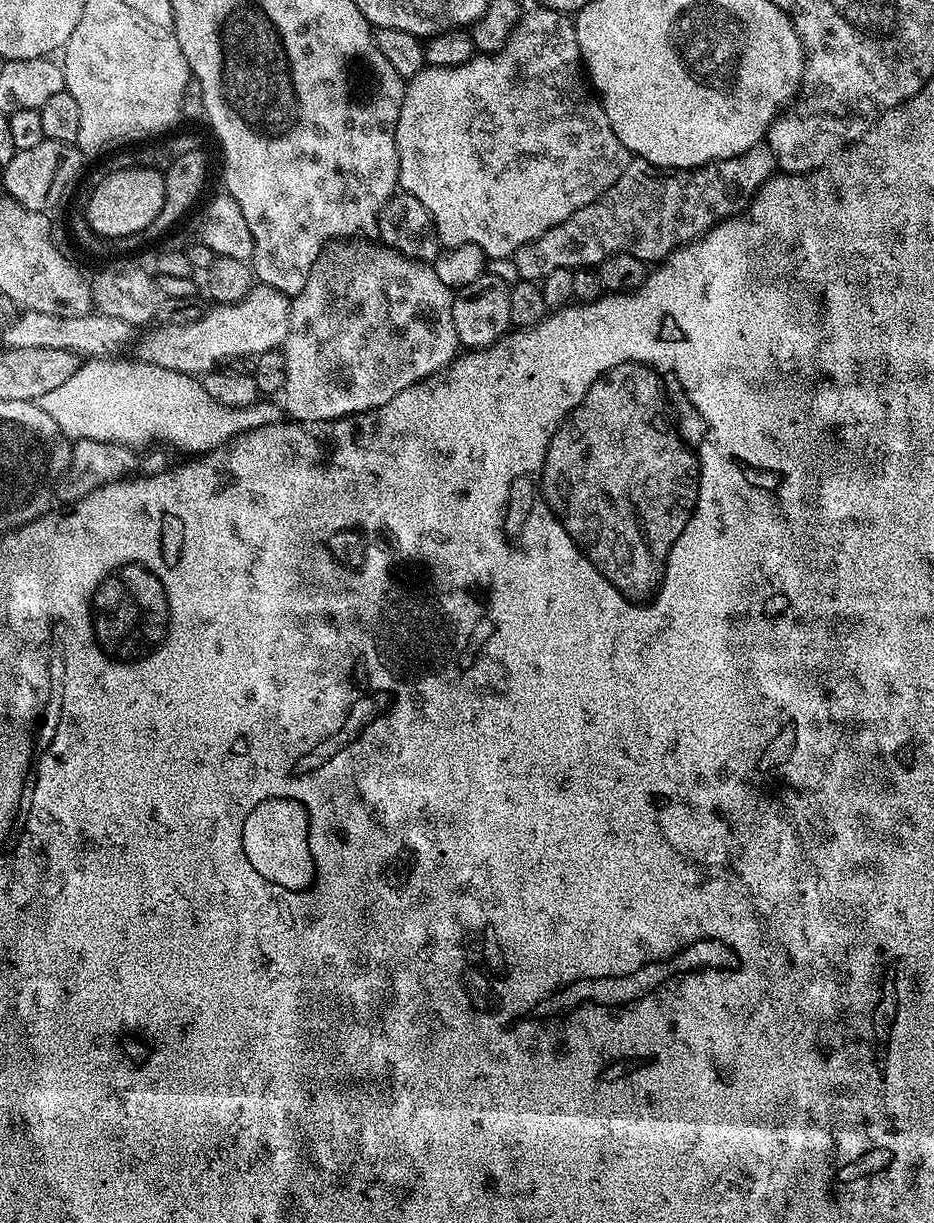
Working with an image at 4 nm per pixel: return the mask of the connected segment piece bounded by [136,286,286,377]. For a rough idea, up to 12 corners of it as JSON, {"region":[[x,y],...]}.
{"region":[[253,287],[189,324],[153,327],[136,352],[199,377],[282,340],[279,292]]}

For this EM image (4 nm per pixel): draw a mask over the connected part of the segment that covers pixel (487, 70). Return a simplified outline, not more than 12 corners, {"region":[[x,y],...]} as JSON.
{"region":[[571,15],[405,83],[398,184],[515,257],[629,171]]}

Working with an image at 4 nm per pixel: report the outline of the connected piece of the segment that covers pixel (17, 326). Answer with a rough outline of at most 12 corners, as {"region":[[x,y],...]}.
{"region":[[25,311],[4,324],[8,348],[102,358],[133,325],[99,314]]}

